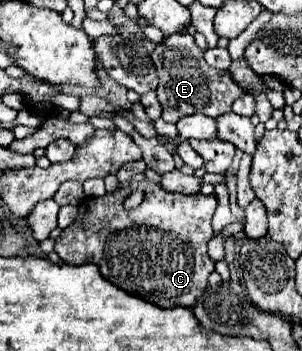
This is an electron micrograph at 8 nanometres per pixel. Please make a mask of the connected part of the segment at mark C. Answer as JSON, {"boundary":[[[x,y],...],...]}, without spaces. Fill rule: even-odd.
{"boundary":[[[149,180],[139,182],[139,188],[145,192],[145,200],[133,210],[123,208],[123,200],[129,194],[129,188],[121,188],[115,194],[105,194],[99,198],[85,198],[79,204],[77,220],[71,226],[67,226],[61,232],[61,236],[55,240],[55,252],[65,264],[75,264],[75,266],[87,262],[97,264],[105,280],[159,308],[175,308],[175,306],[193,308],[199,296],[203,296],[207,288],[207,276],[215,270],[215,264],[207,256],[207,242],[213,236],[211,218],[217,208],[217,198],[203,194],[197,196],[173,194]]]}

